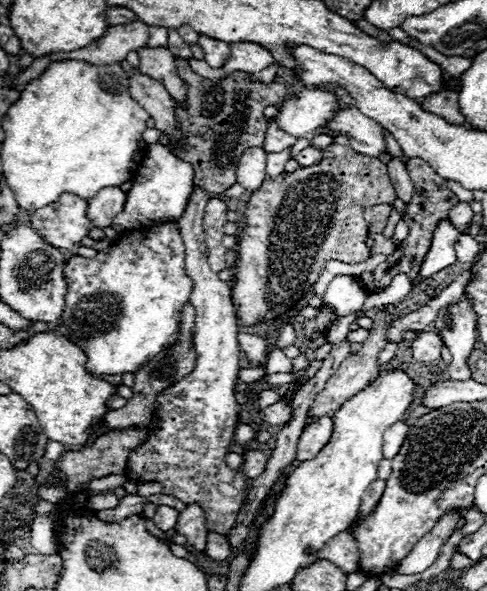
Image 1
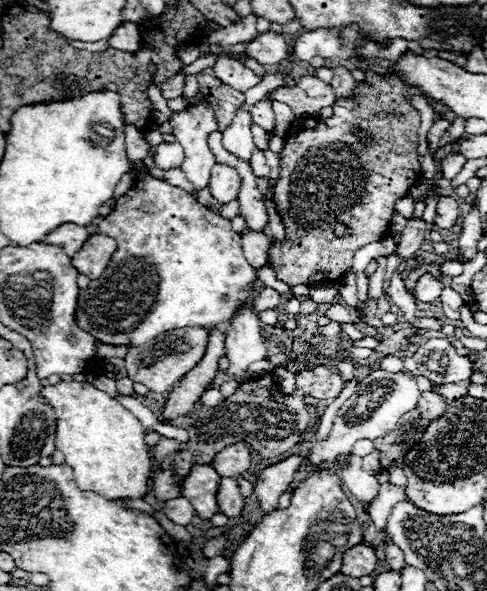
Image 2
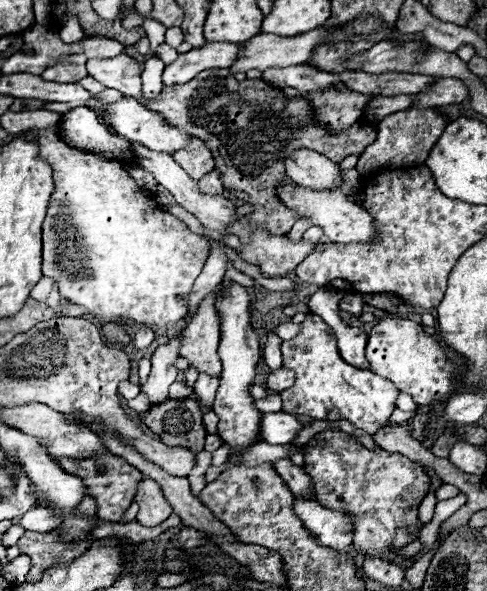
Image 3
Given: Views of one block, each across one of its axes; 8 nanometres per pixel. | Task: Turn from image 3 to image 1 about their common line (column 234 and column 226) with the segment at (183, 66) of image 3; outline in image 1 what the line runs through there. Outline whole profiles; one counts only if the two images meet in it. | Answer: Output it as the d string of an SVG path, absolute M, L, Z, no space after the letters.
M200 36L198 46L204 50L204 60L212 68L220 68L226 62L228 52L230 52L230 44L224 44L220 40L212 40L208 36Z

